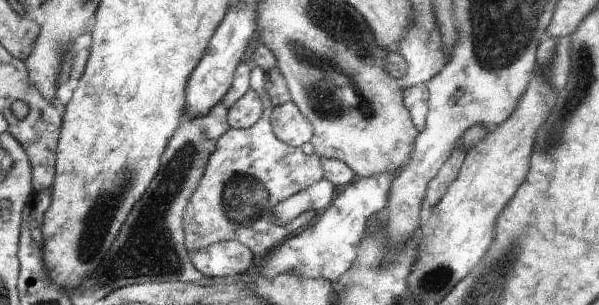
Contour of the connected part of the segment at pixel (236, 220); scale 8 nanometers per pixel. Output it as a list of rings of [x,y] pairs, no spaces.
[[[260,66],[251,69],[249,86],[260,96],[263,105],[260,119],[249,128],[229,127],[224,132],[224,135],[220,136],[220,139],[216,142],[216,149],[208,158],[204,173],[185,207],[183,232],[185,235],[185,246],[190,254],[199,252],[201,248],[208,247],[213,242],[236,240],[247,245],[257,257],[263,257],[268,255],[270,251],[274,251],[284,240],[313,223],[318,217],[319,213],[314,210],[308,210],[297,217],[292,217],[291,222],[283,226],[276,225],[271,219],[272,210],[278,203],[320,181],[323,171],[320,157],[316,153],[306,155],[300,148],[289,146],[274,135],[272,124],[270,123],[273,105],[268,93],[266,93],[266,78],[267,74]]]

